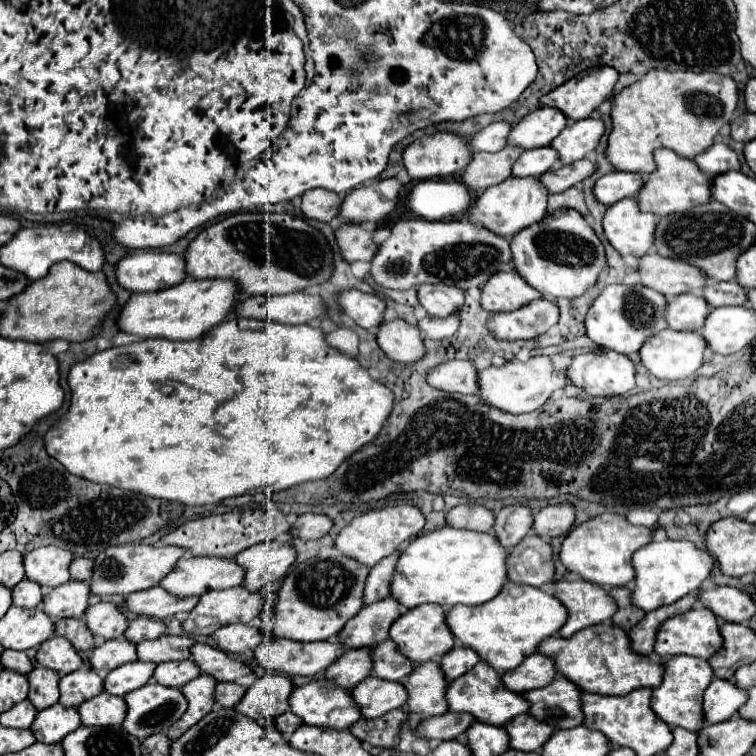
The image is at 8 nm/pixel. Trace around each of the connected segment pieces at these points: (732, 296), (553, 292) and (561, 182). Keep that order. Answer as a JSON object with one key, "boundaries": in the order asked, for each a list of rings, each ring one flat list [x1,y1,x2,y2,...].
{"boundaries":[[[709,282,703,288,703,298,711,308,717,306,745,306,745,290,737,282]],[[567,208,557,210,515,234,511,240,511,254,519,276,543,296,553,298,581,296,597,282,599,272,605,268,605,250,593,228,579,212]],[[583,158,569,166,561,166,557,170,547,170,543,176,539,176,539,182,543,182,543,186,549,194,555,194,555,192,563,192,563,190,579,184,589,174,593,174,593,170,595,170,595,162]]]}

